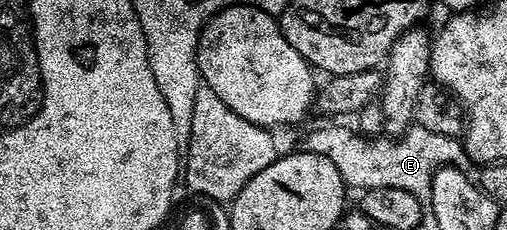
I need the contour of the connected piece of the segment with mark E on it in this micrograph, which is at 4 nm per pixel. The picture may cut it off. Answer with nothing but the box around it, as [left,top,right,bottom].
[303,125,467,201]

